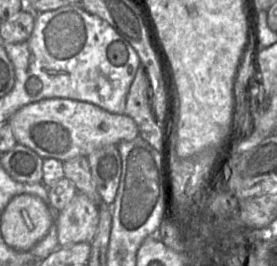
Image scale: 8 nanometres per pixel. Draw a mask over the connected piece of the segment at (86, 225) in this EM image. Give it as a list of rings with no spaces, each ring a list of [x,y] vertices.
[[[78,192],[56,217],[59,246],[92,242],[99,223],[99,208],[83,193]]]

